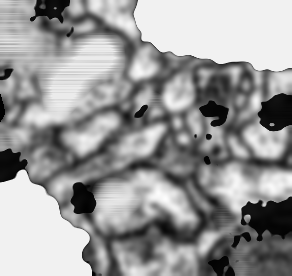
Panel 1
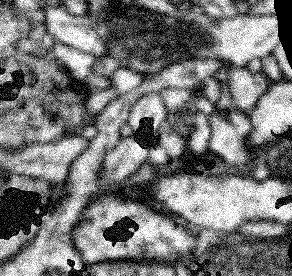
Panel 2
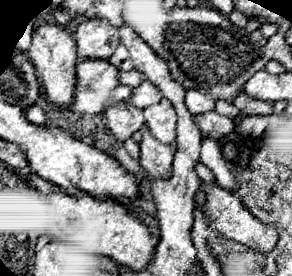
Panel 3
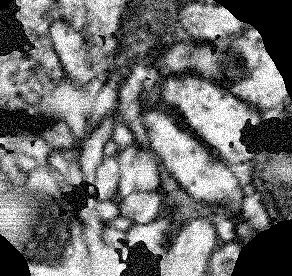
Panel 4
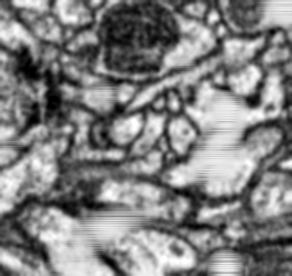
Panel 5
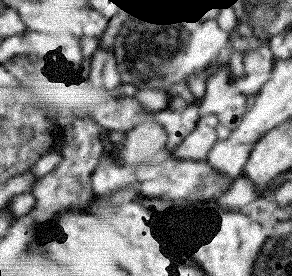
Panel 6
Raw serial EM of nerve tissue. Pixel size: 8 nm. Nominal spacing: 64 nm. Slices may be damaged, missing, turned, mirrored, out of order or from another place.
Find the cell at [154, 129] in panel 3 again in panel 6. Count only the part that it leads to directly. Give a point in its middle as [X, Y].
[117, 170]

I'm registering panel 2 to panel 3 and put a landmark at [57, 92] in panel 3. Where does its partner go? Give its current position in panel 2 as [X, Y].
[248, 145]

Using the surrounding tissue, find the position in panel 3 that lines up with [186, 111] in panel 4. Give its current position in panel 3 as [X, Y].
[119, 218]

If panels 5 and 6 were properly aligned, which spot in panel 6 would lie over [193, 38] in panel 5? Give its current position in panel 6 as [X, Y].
[208, 40]

